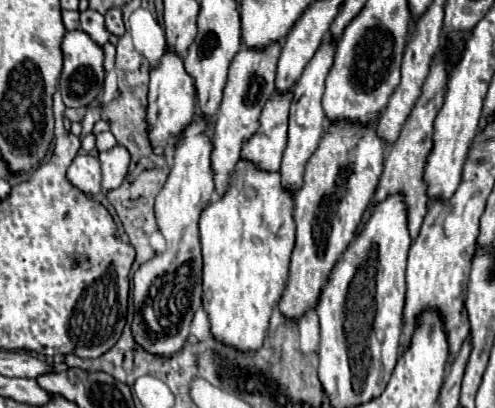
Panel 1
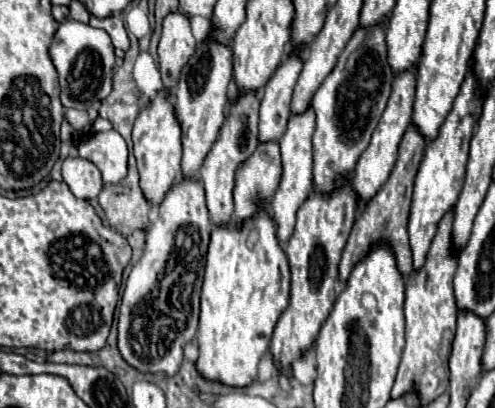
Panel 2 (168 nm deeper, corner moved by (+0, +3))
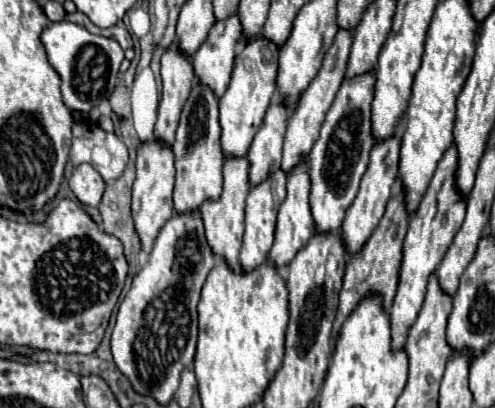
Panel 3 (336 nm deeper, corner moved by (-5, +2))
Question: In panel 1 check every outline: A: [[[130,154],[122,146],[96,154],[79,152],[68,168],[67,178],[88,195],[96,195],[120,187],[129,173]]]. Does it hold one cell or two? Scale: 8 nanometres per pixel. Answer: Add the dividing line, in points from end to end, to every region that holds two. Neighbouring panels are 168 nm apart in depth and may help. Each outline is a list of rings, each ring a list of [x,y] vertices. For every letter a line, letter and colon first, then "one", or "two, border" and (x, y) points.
A: two, border (97, 154), (96, 156), (99, 159), (101, 168), (101, 190)

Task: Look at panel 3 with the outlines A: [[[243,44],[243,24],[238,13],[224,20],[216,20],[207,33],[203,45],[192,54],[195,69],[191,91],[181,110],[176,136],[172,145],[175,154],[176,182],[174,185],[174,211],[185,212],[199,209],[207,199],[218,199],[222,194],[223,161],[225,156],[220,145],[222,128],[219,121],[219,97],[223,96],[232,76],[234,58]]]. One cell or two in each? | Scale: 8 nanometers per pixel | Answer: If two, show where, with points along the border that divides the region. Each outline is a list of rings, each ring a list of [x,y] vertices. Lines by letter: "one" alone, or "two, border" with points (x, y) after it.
A: two, border (196, 77), (208, 86), (218, 97)

